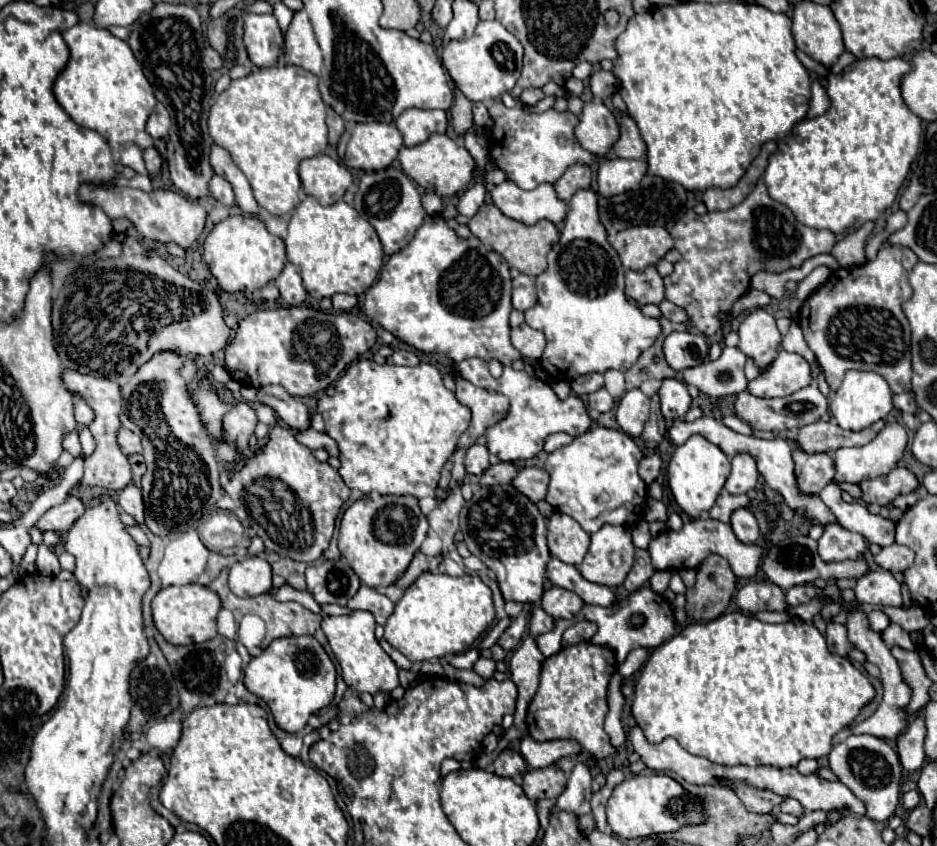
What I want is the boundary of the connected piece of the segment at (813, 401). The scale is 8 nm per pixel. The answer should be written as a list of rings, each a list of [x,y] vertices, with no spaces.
[[[813,384],[801,388],[795,394],[785,396],[785,398],[757,398],[757,396],[751,396],[745,390],[745,392],[737,394],[737,400],[735,400],[737,416],[743,418],[753,430],[773,430],[773,432],[781,432],[785,428],[791,430],[791,428],[813,424],[813,422],[821,420],[821,416],[825,416],[827,408],[829,408],[827,406],[827,398]]]

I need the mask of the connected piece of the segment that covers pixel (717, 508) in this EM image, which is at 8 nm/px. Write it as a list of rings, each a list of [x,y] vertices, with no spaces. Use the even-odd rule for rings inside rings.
[[[721,492],[715,506],[709,510],[709,518],[713,520],[721,520],[721,522],[729,522],[729,516],[735,508],[745,508],[749,504],[749,498],[743,494],[743,496],[733,496],[729,492]]]

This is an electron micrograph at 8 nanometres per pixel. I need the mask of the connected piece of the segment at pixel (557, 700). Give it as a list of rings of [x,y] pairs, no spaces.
[[[591,642],[567,646],[545,658],[539,690],[527,710],[529,736],[537,742],[571,738],[595,758],[613,756],[615,748],[603,732],[603,718],[607,714],[607,684],[615,670],[615,654],[609,648],[595,646]]]

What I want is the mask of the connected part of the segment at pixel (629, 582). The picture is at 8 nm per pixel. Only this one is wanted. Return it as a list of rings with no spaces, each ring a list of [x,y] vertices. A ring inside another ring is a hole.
[[[637,548],[637,550],[635,550],[635,564],[633,564],[631,572],[627,574],[627,580],[625,580],[623,586],[625,586],[629,592],[639,590],[641,586],[645,586],[645,584],[649,582],[649,578],[653,576],[653,572],[655,572],[655,568],[653,568],[653,564],[651,564],[649,552]]]

